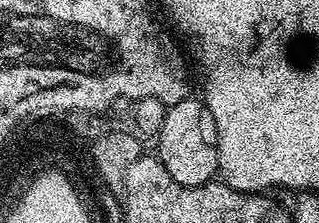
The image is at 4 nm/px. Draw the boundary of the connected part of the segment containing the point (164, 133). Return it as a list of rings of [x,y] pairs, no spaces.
[[[189,96],[167,108],[165,124],[157,135],[157,157],[165,172],[182,186],[200,186],[219,174],[221,148],[217,144],[217,128],[207,105],[198,97]]]

